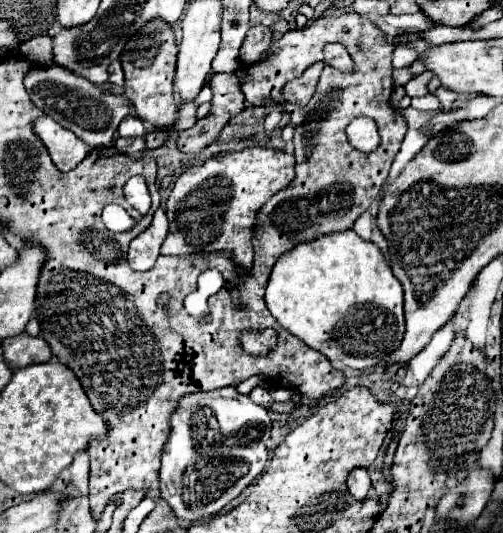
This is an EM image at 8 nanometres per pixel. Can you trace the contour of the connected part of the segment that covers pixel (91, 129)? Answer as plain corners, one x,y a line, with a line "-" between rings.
58,64
34,68
34,72
26,74
24,86
30,92
30,96
38,108
42,108
48,116
52,116
60,126
72,130
90,148
114,146
112,136
114,136
120,120
130,114
126,98
106,94
100,90
100,86
92,84
90,80
86,80
74,72
68,72
66,68
60,68

